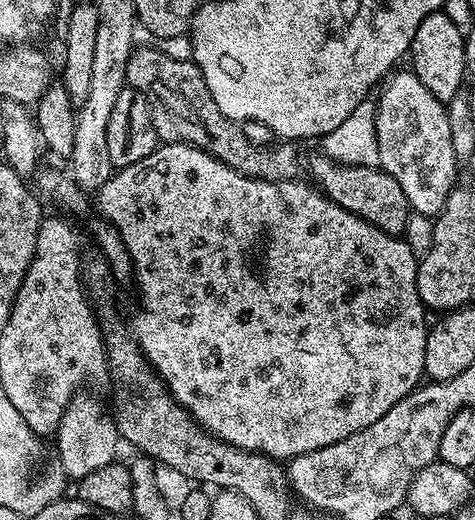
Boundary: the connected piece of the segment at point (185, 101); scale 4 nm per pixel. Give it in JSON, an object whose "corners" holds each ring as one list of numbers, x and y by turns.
{"corners":[[138,45,127,63,126,82,148,101,150,118,154,120,154,128,162,143,187,143,236,169,236,173,260,181,279,183,297,180,301,171,303,174,304,163,298,160,298,151,294,148,297,146,293,142,278,145,282,147,257,147,250,143,249,137,238,128,241,126,222,114,201,69,193,61,176,60,156,46]]}

